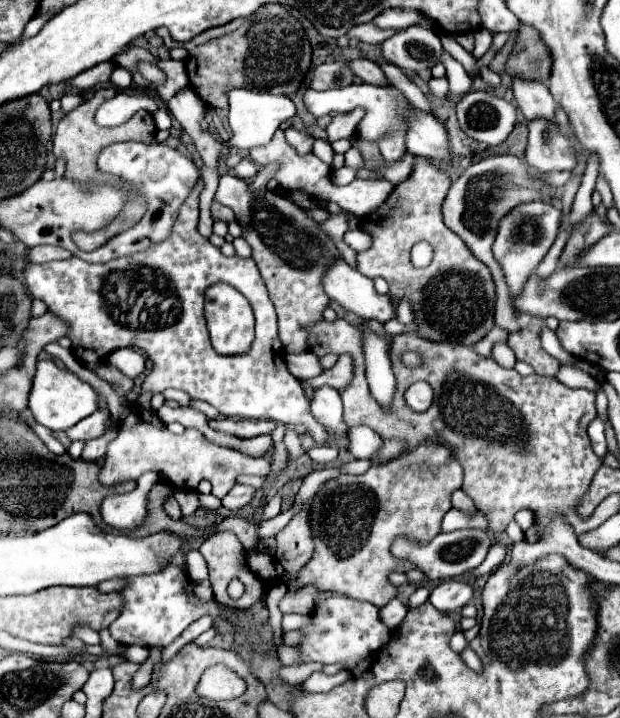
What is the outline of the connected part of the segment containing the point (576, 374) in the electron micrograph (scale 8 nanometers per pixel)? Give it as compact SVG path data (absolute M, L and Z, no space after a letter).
M561 365L556 379L570 388L584 388L596 391L596 381L588 373L579 369Z

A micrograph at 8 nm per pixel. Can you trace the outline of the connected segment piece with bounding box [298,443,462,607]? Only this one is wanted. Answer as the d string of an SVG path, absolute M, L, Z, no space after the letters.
M426 443L420 445L408 459L392 459L382 465L372 465L364 475L340 475L338 479L330 479L320 487L314 495L312 503L312 533L316 553L298 575L298 583L308 585L316 583L324 591L334 591L340 595L348 595L358 601L370 601L376 607L384 607L392 597L396 597L396 587L388 581L392 571L406 573L414 569L414 563L408 559L398 559L390 553L394 539L406 537L416 543L428 543L434 535L440 533L440 521L450 509L450 493L460 489L462 485L462 467L452 457L452 451L442 445Z

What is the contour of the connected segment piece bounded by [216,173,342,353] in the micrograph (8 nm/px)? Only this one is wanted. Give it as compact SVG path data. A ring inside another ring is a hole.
M230 173L220 177L216 201L234 211L236 221L242 225L242 237L252 247L252 259L260 269L270 301L278 313L278 335L284 351L308 351L310 327L322 321L322 311L330 307L322 279L332 263L342 257L334 239L320 229L320 223L316 223L306 209L298 207L288 197L276 191L254 191L244 179Z

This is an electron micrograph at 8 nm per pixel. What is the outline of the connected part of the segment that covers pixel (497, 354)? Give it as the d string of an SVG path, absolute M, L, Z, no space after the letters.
M494 343L492 359L498 361L502 367L514 367L514 363L516 363L516 357L506 343Z

